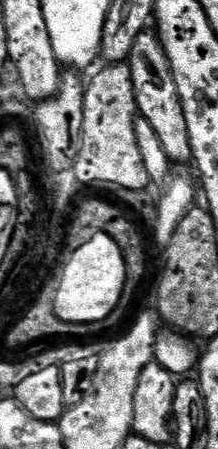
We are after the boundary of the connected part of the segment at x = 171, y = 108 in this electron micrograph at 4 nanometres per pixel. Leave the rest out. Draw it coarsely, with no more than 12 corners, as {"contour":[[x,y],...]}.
{"contour":[[156,30],[139,33],[127,66],[140,118],[170,164],[193,158],[187,113]]}

